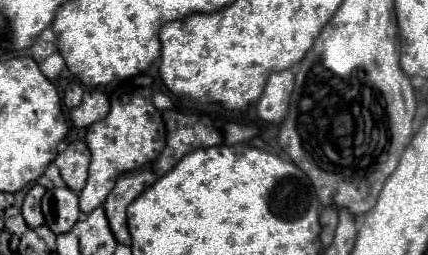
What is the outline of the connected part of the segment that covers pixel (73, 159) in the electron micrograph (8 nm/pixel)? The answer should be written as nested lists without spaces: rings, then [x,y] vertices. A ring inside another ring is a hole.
[[[78,140],[68,144],[68,148],[62,150],[54,162],[60,168],[62,180],[66,182],[68,188],[72,188],[74,192],[80,192],[86,186],[88,164],[90,164],[90,152],[86,142]]]

